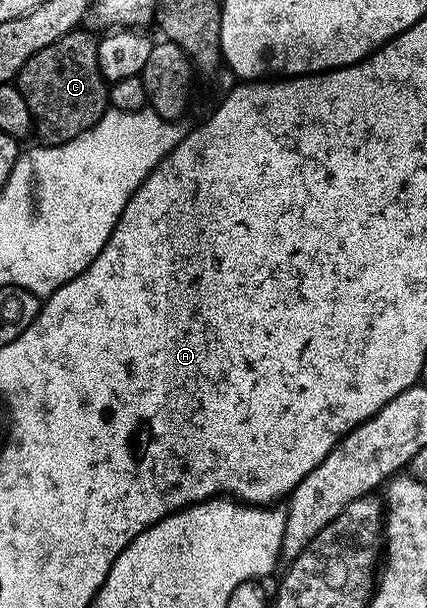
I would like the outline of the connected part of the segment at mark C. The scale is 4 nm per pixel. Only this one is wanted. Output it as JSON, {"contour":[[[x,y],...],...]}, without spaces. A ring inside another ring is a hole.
{"contour":[[[83,31],[65,34],[53,46],[37,50],[18,74],[17,86],[25,98],[25,106],[29,106],[34,135],[39,135],[44,145],[64,144],[77,138],[77,134],[94,126],[109,107],[109,84],[97,62],[96,37]]]}

